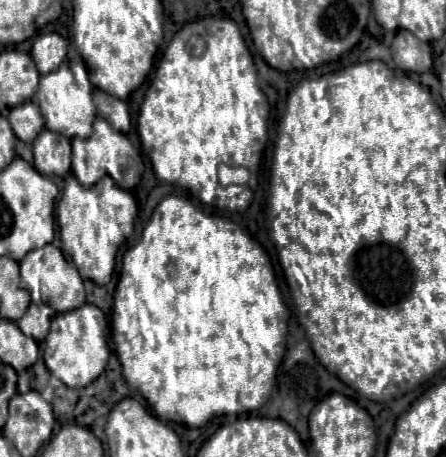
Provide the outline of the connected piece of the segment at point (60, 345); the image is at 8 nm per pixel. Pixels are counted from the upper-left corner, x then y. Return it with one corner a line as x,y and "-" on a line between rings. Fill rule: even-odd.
83,304
81,308
57,314
53,318
49,336
45,340
47,348
43,354
43,360
49,372
57,376
69,388
83,388
91,384
105,370
107,360
109,360
105,328
107,328
105,314
93,304

